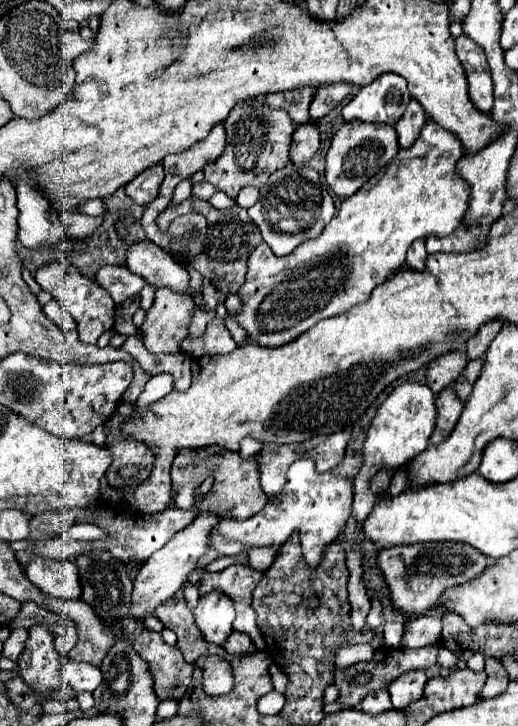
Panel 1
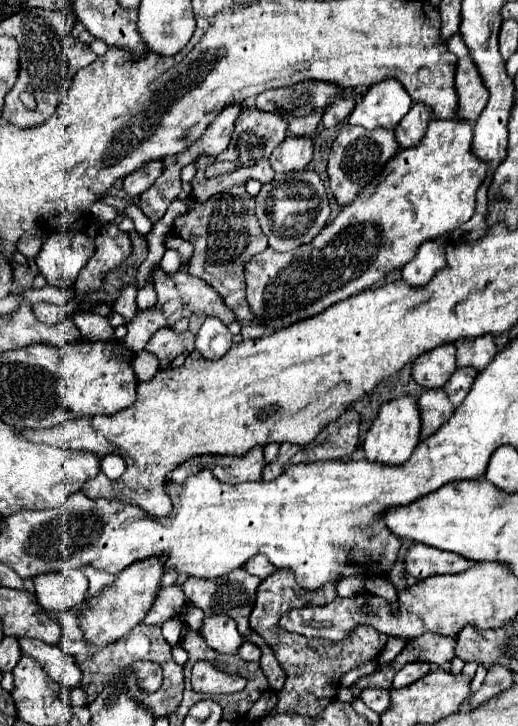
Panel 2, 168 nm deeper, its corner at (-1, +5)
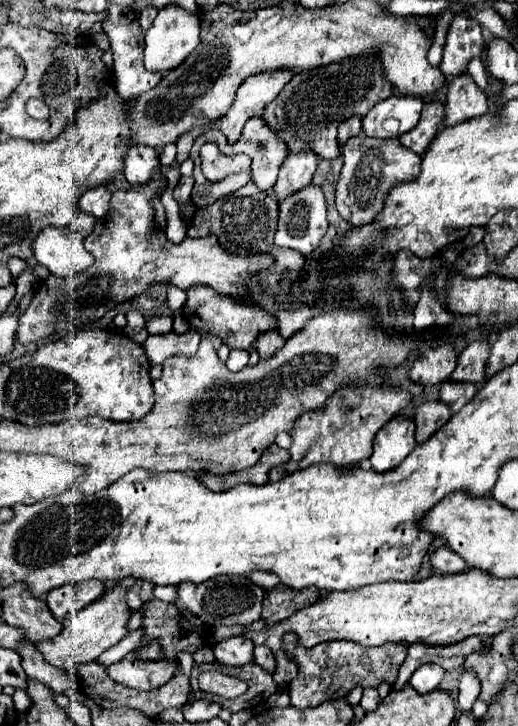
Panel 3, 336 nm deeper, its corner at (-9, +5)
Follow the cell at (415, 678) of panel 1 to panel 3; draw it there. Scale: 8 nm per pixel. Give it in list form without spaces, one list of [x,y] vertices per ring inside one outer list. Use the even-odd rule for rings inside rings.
[[[423,664],[417,668],[417,672],[411,676],[409,684],[419,692],[419,694],[429,694],[439,688],[439,682],[443,680],[445,670],[437,664]]]

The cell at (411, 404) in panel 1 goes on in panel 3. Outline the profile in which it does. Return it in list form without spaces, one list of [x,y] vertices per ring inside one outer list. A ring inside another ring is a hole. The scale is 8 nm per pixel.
[[[405,416],[391,418],[373,440],[371,466],[377,472],[387,472],[399,466],[411,450],[417,446],[415,442],[415,424]]]

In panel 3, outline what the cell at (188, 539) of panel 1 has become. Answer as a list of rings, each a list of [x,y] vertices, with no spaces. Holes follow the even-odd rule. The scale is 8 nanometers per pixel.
[[[133,578],[121,580],[117,584],[117,588],[107,590],[107,594],[103,598],[93,602],[85,610],[79,610],[79,612],[73,612],[71,616],[67,616],[65,622],[63,622],[63,630],[59,632],[57,638],[49,638],[49,640],[35,644],[35,648],[43,654],[45,662],[49,662],[51,666],[63,668],[63,670],[75,670],[79,664],[97,660],[107,648],[111,648],[121,638],[125,638],[127,636],[125,626],[127,626],[127,620],[129,620],[129,616],[127,616],[129,608],[125,604],[127,588],[135,588]]]

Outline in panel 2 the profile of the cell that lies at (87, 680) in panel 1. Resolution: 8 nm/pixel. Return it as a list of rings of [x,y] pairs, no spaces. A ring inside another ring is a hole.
[[[19,638],[19,646],[23,654],[31,654],[33,658],[41,660],[39,664],[45,668],[45,672],[59,684],[69,688],[77,688],[81,684],[81,668],[77,668],[73,656],[67,656],[59,646],[33,638]]]

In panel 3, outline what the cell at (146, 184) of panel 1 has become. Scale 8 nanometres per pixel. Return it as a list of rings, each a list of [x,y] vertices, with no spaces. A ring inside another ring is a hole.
[[[135,144],[125,156],[125,168],[123,168],[125,178],[133,186],[145,184],[151,178],[151,174],[157,168],[157,164],[159,164],[157,156],[159,154],[157,154],[155,148],[145,148],[145,146]]]

